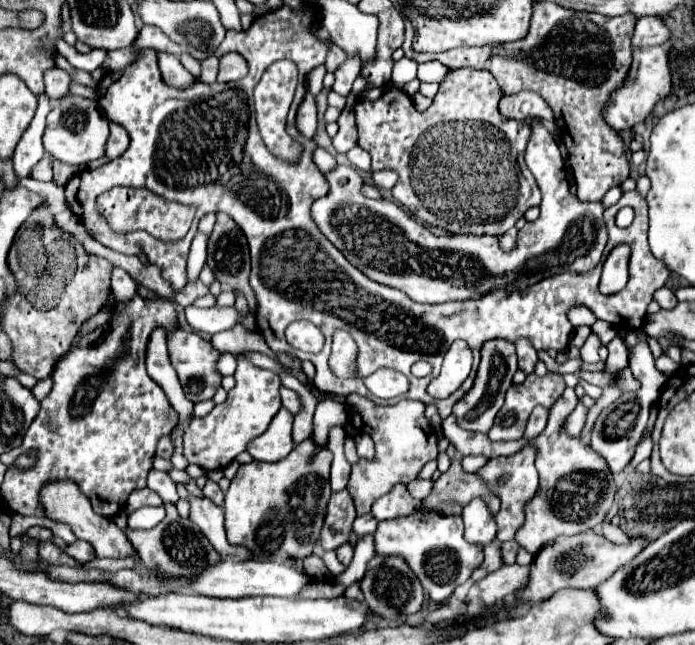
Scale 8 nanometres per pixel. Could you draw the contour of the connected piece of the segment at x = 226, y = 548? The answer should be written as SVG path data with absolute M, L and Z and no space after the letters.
M177 483L177 491L181 499L190 503L190 519L200 527L200 531L208 537L214 549L224 555L242 555L242 559L250 559L242 547L230 547L226 541L225 517L222 507L210 503L206 497L194 497L186 490L183 484Z

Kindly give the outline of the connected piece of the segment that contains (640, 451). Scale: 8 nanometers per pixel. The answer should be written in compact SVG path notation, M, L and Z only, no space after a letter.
M652 430L640 441L637 445L633 458L630 461L630 467L636 469L636 467L645 459L649 458L652 453L653 443L651 439Z

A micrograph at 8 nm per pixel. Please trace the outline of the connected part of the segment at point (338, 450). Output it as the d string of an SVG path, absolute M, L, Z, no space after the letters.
M328 443L326 447L332 451L334 461L332 461L332 473L330 473L330 483L332 483L332 491L340 491L346 487L348 483L348 475L350 475L350 463L344 457L344 443Z

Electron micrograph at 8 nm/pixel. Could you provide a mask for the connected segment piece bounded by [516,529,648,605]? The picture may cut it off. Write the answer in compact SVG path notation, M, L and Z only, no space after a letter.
M588 529L584 533L572 535L572 537L556 537L550 541L532 561L530 565L530 583L526 589L518 591L516 597L522 603L540 603L548 597L552 597L556 591L564 587L578 587L578 589L596 589L600 583L610 579L620 567L630 563L648 543L648 537L632 537L624 545L616 545L608 541L604 535L596 533L594 529Z

